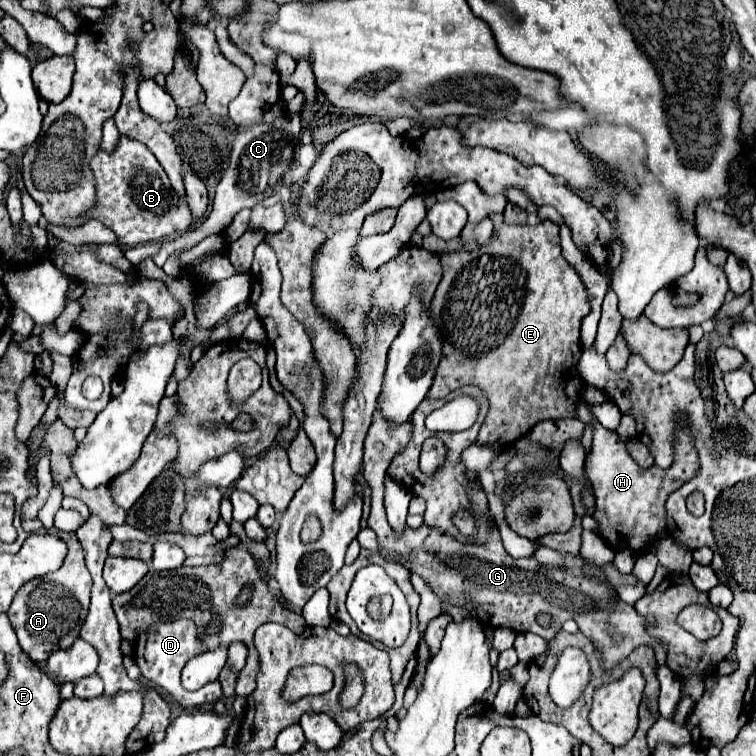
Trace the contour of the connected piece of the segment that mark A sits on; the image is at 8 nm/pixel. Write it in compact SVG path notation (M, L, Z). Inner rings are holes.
M60 533L60 537L68 545L64 565L58 571L42 575L40 579L32 579L20 587L8 609L8 619L18 635L18 643L34 663L44 663L48 655L58 649L68 649L78 639L80 627L88 615L92 577L84 565L82 545L74 533Z

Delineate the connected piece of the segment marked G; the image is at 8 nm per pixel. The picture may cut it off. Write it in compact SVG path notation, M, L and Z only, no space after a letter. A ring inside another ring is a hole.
M374 413L374 421L364 439L362 475L372 489L372 509L368 517L368 527L376 533L380 549L386 549L396 557L404 559L408 563L408 571L418 573L430 585L430 589L446 603L450 605L468 603L474 605L476 611L480 609L482 615L486 613L484 619L492 627L508 627L520 633L530 631L548 641L556 635L556 631L560 631L560 625L566 619L574 619L578 623L578 629L600 651L604 661L602 669L614 669L624 657L628 657L640 645L654 647L658 663L666 665L666 647L648 633L648 627L652 625L652 617L642 617L634 609L634 605L628 605L622 599L618 599L614 589L606 587L608 583L604 583L598 577L572 575L570 571L560 567L548 569L546 565L538 563L534 557L514 559L504 551L498 529L492 529L488 541L482 545L458 543L450 535L444 535L444 531L436 531L436 527L428 527L428 525L420 525L416 529L406 527L404 535L392 533L382 503L384 475L394 455L408 443L410 435L412 435L410 421L402 425L390 421L386 423L380 417L380 413ZM540 613L552 617L550 627L538 625L536 615Z

